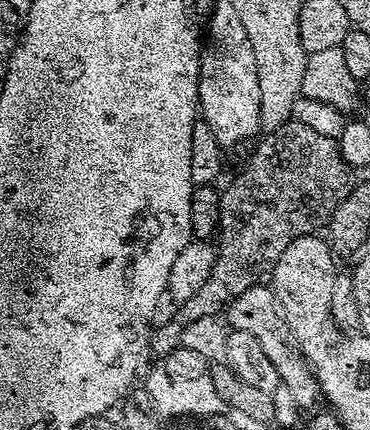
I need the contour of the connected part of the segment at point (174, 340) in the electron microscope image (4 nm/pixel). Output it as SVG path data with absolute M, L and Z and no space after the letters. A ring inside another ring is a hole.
M295 120L285 121L279 128L266 132L256 142L257 150L249 159L245 170L221 193L221 223L219 226L219 248L217 258L211 267L211 275L199 287L191 299L187 299L178 309L177 321L156 326L151 337L152 352L164 355L182 344L182 328L203 316L218 316L228 310L229 304L245 291L256 285L266 284L272 278L273 269L279 263L279 255L295 239L307 237L324 230L335 215L335 207L347 199L351 188L349 173L351 166L341 153L338 138L319 135L315 127L307 127Z

